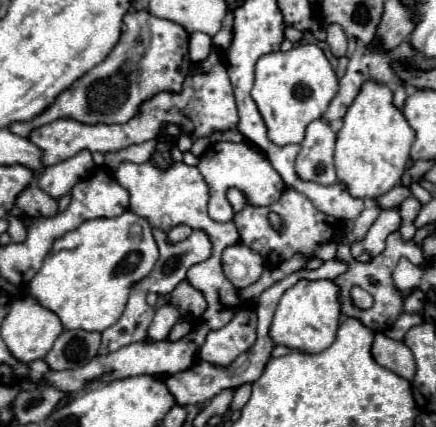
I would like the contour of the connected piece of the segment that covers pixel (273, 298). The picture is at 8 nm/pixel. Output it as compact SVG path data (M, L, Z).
M331 259L331 261L325 261L325 263L323 263L321 267L317 267L317 269L301 269L301 271L295 271L295 273L291 273L289 277L285 277L285 279L277 281L275 285L271 285L269 289L265 289L265 291L259 295L259 299L257 299L257 341L255 341L255 345L253 345L249 351L241 353L241 355L239 355L231 365L227 365L227 367L217 367L217 365L211 365L211 363L207 363L207 361L197 361L197 363L191 365L189 369L167 377L167 387L169 387L169 391L175 395L177 403L179 403L179 405L203 403L203 401L213 399L215 395L219 395L219 393L225 391L225 389L235 389L235 387L241 387L243 383L253 383L253 381L257 381L257 379L261 377L261 371L263 371L265 363L271 359L271 349L275 347L273 341L271 341L271 337L269 337L269 327L271 327L273 315L281 299L281 295L283 295L289 287L293 287L297 281L301 281L301 279L309 279L309 281L335 279L337 275L341 275L341 273L345 273L345 271L347 271L347 265L345 265L345 263L341 263L341 261L337 261L337 259Z

